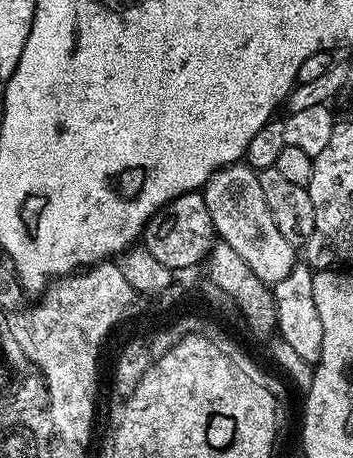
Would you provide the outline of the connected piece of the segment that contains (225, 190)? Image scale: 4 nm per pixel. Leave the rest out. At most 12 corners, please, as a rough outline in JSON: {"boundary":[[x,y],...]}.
{"boundary":[[217,170],[203,193],[217,238],[267,284],[298,265],[259,173]]}

